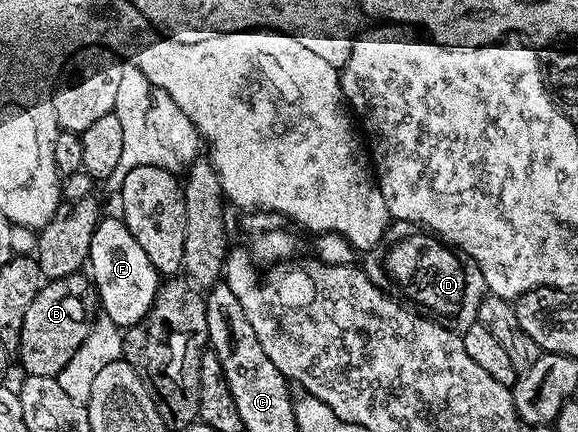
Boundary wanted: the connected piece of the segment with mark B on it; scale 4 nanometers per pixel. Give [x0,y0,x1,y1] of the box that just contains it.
[16,274,92,377]

